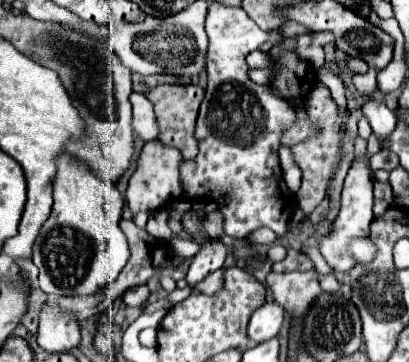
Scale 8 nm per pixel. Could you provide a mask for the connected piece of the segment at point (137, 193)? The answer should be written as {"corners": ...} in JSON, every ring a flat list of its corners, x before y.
{"corners":[[159,140,147,142,141,150,137,170,129,180,127,188,127,204,133,214,137,212,157,212,161,208,171,206,173,200,179,200,183,196,183,186,181,186,181,162,183,156,177,148,165,146]]}

